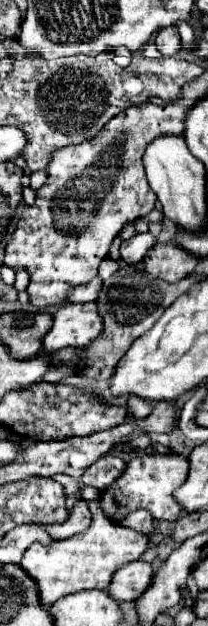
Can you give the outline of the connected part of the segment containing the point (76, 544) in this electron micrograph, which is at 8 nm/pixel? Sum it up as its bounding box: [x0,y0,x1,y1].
[20,499,148,605]

